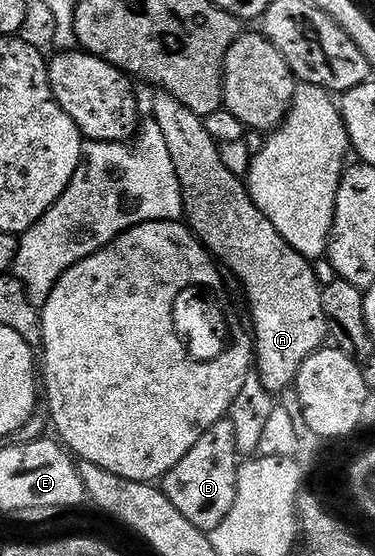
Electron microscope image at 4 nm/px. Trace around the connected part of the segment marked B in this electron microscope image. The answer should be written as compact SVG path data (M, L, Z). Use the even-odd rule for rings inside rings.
M227 422L218 423L207 443L196 445L171 472L160 478L159 488L200 529L212 531L216 525L224 526L228 512L235 506L237 491L233 486L233 445L229 445Z

